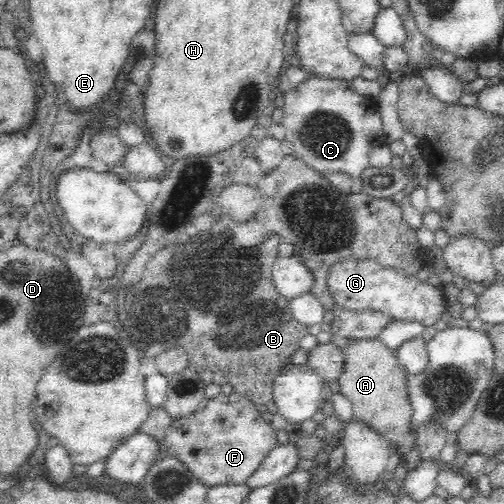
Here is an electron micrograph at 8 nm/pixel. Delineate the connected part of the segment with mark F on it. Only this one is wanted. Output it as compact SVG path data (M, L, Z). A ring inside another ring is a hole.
M233 390L227 395L218 393L213 397L205 397L200 406L188 416L173 419L168 428L163 443L164 453L180 460L186 468L204 486L211 487L217 484L244 484L256 472L256 469L268 456L268 452L278 443L276 430L271 422L264 420L262 412L256 408L256 403L241 392Z

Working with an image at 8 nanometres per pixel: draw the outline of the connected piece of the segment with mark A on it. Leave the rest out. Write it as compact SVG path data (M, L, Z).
M354 339L344 346L344 372L340 374L338 384L340 392L353 406L349 422L364 423L371 426L384 440L388 441L393 453L403 455L416 449L417 433L414 430L412 416L414 409L408 393L408 373L399 363L396 352L376 339Z

